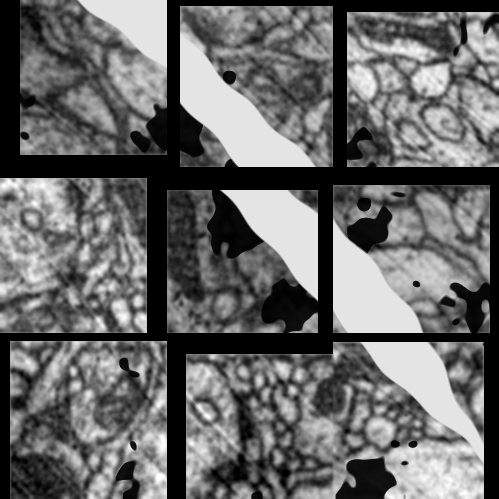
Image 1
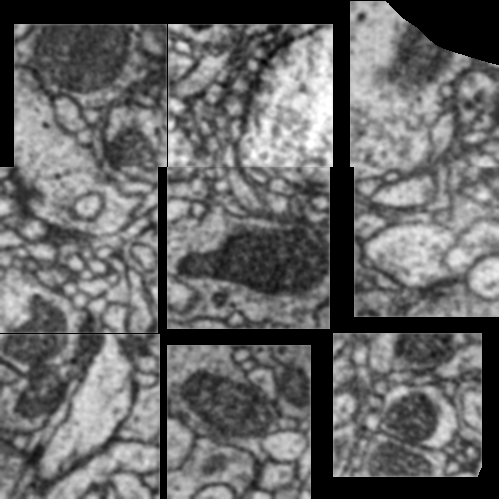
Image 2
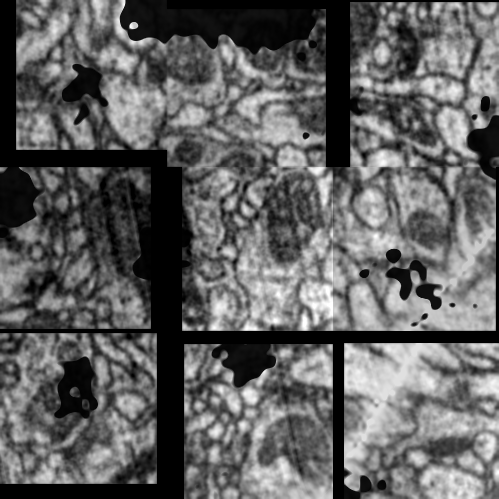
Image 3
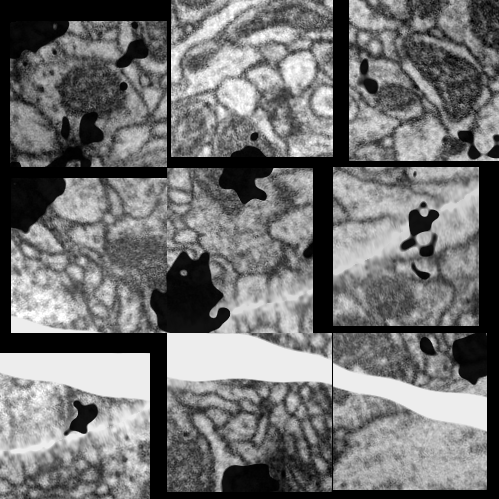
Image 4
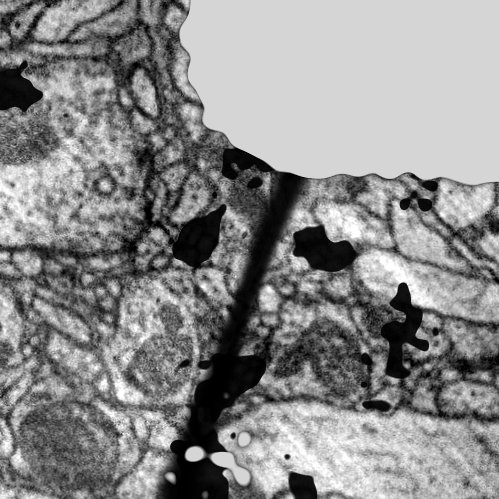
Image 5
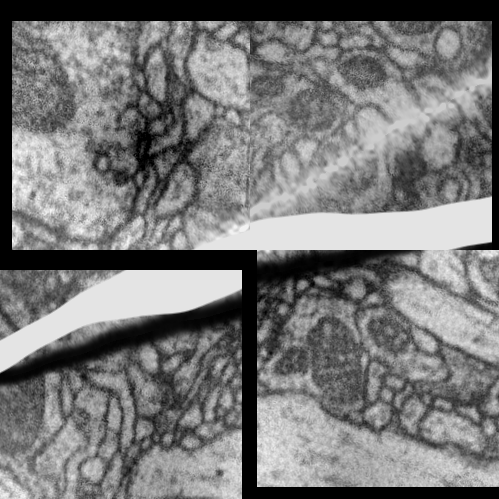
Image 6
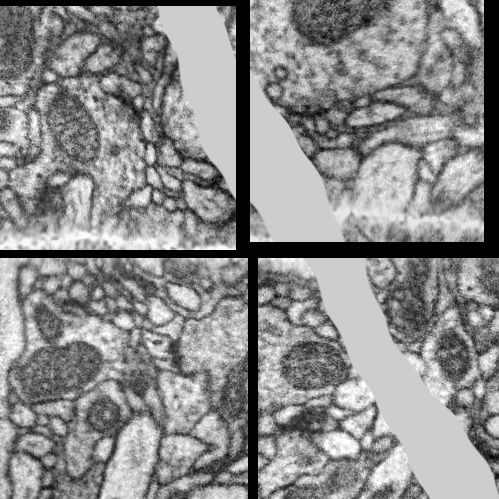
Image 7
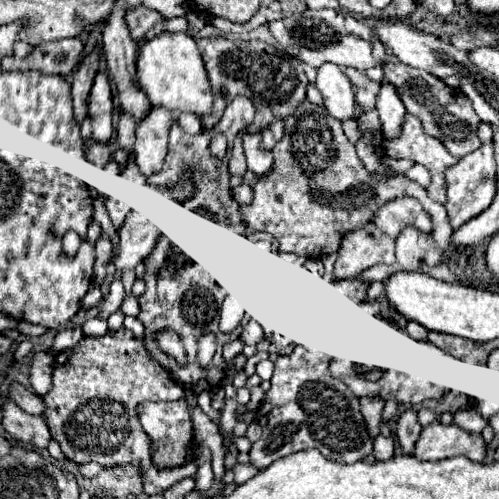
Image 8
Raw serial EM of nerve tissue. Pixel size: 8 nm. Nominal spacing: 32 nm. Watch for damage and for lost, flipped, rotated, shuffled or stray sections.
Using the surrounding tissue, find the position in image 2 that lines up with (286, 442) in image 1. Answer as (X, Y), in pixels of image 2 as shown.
(26, 264)

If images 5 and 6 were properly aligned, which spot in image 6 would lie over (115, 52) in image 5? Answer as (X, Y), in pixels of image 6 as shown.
(136, 25)

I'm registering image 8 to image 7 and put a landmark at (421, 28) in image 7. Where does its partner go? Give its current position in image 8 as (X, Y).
(15, 78)

